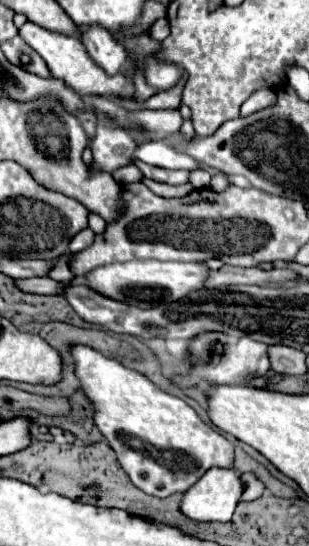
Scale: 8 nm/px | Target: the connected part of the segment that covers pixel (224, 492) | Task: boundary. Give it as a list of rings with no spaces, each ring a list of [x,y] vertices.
[[[211,468],[183,494],[179,510],[197,522],[229,522],[239,504],[241,488],[235,470]]]

